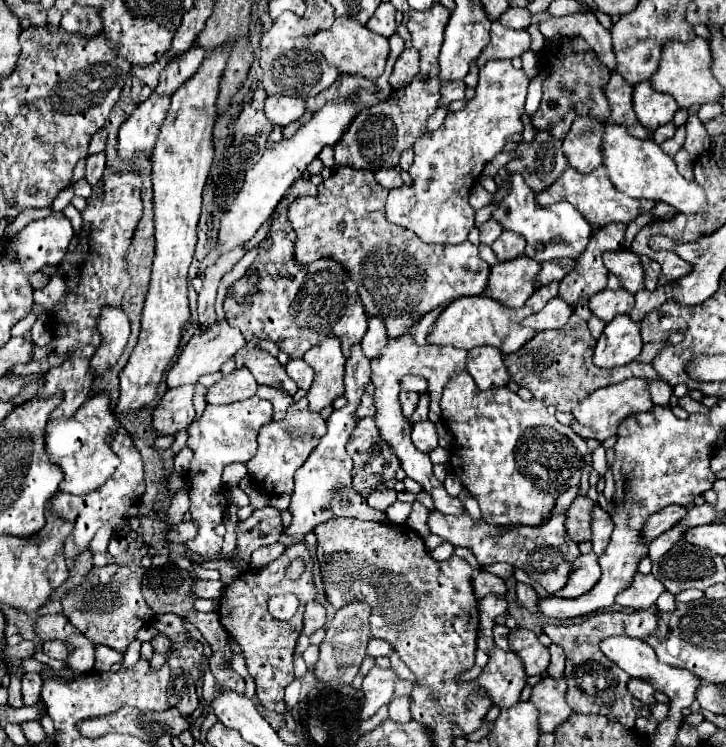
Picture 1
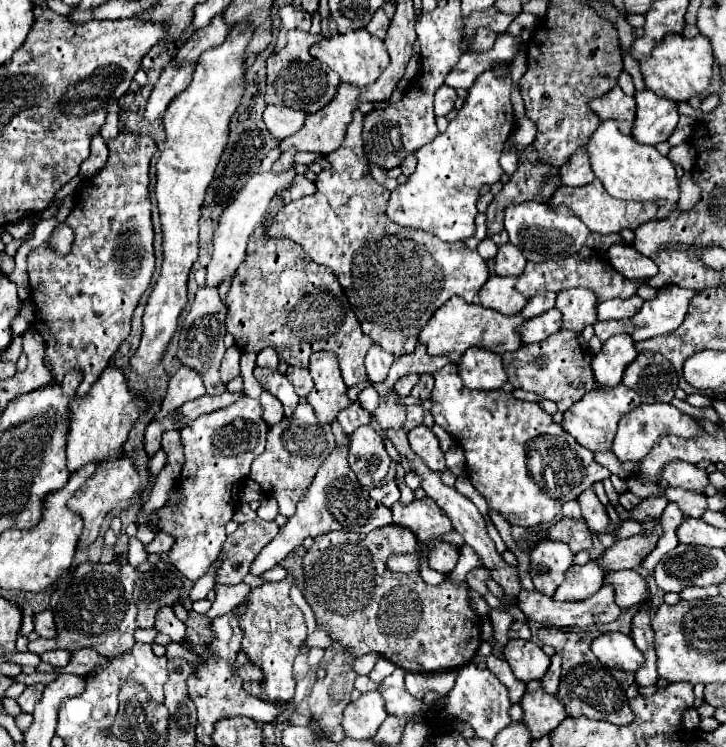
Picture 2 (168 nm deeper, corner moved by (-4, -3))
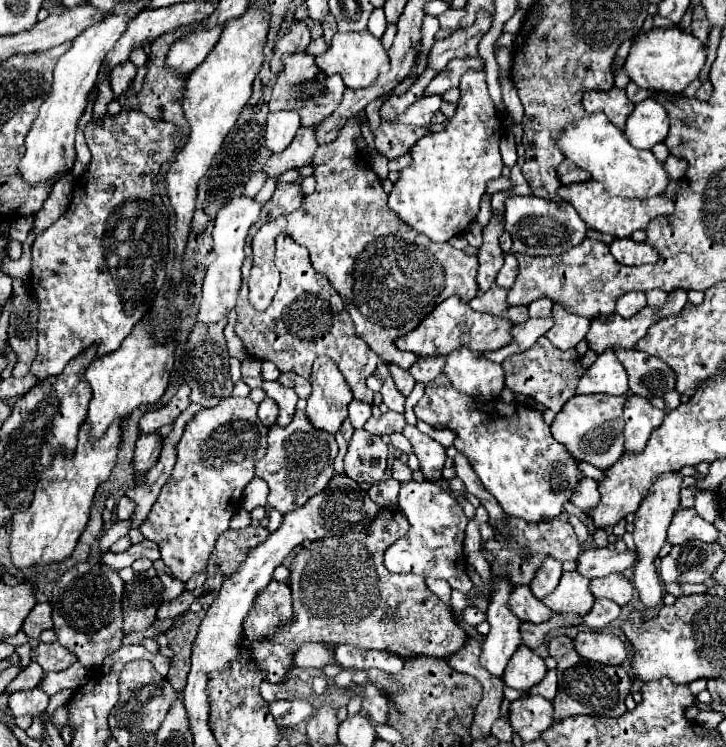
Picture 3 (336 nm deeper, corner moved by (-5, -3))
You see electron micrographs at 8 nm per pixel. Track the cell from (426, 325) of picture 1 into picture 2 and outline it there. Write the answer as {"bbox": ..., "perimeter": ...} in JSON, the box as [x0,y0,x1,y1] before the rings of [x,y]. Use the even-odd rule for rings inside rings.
{"bbox":[373,345,449,397],"perimeter":[[[418,345],[412,353],[398,357],[392,363],[386,380],[382,383],[373,384],[373,386],[380,397],[385,397],[388,395],[388,391],[393,389],[396,379],[400,379],[402,375],[408,375],[408,373],[434,373],[436,369],[440,369],[442,365],[449,362],[449,359],[444,355],[429,356],[426,353],[426,345]]]}

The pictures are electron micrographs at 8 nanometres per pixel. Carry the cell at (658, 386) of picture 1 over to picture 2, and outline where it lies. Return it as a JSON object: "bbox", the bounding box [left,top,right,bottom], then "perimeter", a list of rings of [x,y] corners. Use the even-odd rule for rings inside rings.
{"bbox":[622,351,678,403],"perimeter":[[[644,351],[626,367],[622,383],[632,387],[642,403],[670,403],[678,387],[678,375],[660,353]]]}

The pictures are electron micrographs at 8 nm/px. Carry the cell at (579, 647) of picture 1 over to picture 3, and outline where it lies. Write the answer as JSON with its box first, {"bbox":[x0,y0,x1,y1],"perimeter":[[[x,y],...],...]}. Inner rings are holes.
{"bbox":[549,637,631,721],"perimeter":[[[555,637],[549,643],[549,655],[557,661],[559,675],[559,691],[553,699],[555,721],[571,715],[601,715],[601,717],[619,717],[625,713],[625,697],[631,689],[631,677],[623,667],[607,667],[599,663],[585,661],[577,657],[573,649],[573,639]]]}

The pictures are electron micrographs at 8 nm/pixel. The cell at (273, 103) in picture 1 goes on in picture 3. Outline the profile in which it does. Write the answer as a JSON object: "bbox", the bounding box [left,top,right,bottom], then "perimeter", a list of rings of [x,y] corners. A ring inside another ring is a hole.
{"bbox":[265,111,299,153],"perimeter":[[[277,111],[267,115],[265,127],[265,147],[271,153],[281,153],[289,147],[299,129],[299,113]]]}

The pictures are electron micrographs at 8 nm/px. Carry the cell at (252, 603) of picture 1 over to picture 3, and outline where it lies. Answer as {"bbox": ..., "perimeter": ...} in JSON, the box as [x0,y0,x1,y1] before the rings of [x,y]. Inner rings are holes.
{"bbox":[243,581,291,641],"perimeter":[[[271,581],[257,597],[243,623],[249,641],[273,637],[277,627],[291,617],[291,589],[287,583]]]}

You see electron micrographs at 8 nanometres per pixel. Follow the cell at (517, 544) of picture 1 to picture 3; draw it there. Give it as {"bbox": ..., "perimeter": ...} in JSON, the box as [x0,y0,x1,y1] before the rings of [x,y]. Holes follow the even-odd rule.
{"bbox":[531,559,561,599],"perimeter":[[[549,559],[549,561],[545,561],[543,565],[541,565],[541,569],[537,571],[537,575],[535,575],[535,579],[531,581],[531,591],[533,591],[533,595],[537,597],[537,599],[543,599],[545,595],[549,595],[553,589],[555,589],[555,585],[559,583],[559,579],[561,579],[561,563],[559,561],[553,561],[553,559]]]}

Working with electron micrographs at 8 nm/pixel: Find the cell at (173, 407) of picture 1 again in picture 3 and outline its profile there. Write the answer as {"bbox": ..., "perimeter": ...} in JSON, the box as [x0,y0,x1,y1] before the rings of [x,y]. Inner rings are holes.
{"bbox":[133,435,161,473],"perimeter":[[[141,435],[135,445],[133,455],[133,469],[135,473],[147,473],[157,461],[161,453],[161,439],[159,435]]]}

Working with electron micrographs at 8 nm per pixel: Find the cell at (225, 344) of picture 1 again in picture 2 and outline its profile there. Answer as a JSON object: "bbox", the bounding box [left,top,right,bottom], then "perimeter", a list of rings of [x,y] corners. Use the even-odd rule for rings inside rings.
{"bbox":[156,365,206,417],"perimeter":[[[182,365],[176,375],[170,379],[168,383],[168,393],[162,401],[162,409],[156,413],[156,417],[166,417],[168,413],[176,411],[178,407],[182,407],[184,401],[190,401],[190,399],[198,399],[206,393],[206,387],[204,387],[204,381],[202,381],[202,375],[186,365]]]}

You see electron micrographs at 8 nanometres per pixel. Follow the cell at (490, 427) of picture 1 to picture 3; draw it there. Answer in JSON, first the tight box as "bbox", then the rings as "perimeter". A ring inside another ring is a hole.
{"bbox":[413,373,581,521],"perimeter":[[[443,373],[425,387],[425,395],[413,409],[419,421],[429,423],[431,427],[443,423],[457,433],[457,451],[469,457],[483,487],[497,499],[507,515],[521,517],[525,521],[555,519],[581,479],[581,471],[577,469],[573,455],[553,439],[549,425],[537,411],[531,411],[527,419],[521,419],[519,413],[513,413],[511,417],[495,415],[497,419],[493,419],[491,411],[481,407],[481,403],[457,393]]]}

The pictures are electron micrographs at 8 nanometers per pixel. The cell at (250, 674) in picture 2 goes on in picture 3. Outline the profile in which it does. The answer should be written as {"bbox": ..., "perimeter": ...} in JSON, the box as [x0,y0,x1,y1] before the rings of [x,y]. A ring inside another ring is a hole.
{"bbox":[249,507,467,683],"perimeter":[[[383,507],[373,523],[365,527],[359,533],[349,533],[345,537],[329,537],[329,539],[319,539],[299,551],[289,565],[289,587],[293,593],[293,619],[289,623],[279,625],[275,637],[257,641],[255,645],[249,647],[255,663],[267,673],[267,681],[271,683],[281,683],[285,675],[295,667],[293,657],[299,651],[301,643],[307,641],[329,641],[335,645],[347,643],[353,647],[361,649],[379,649],[379,651],[389,651],[395,653],[403,659],[411,657],[437,657],[445,659],[451,653],[457,653],[461,645],[465,645],[467,633],[457,627],[453,621],[449,607],[429,591],[425,585],[423,577],[417,575],[405,575],[405,573],[391,573],[383,565],[381,553],[389,545],[393,545],[399,537],[407,533],[407,519],[401,513],[401,509],[395,507]]]}

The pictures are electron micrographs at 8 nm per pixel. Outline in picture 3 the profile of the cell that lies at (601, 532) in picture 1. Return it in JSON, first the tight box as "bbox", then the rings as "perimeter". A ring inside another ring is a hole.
{"bbox":[571,477,599,511],"perimeter":[[[581,477],[577,487],[573,489],[571,495],[571,503],[581,507],[581,511],[589,511],[593,505],[597,505],[599,501],[599,491],[597,491],[597,481],[589,479],[589,477]]]}

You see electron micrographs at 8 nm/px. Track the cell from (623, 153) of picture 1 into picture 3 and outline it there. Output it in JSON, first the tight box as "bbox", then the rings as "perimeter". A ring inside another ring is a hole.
{"bbox":[559,113,667,199],"perimeter":[[[603,113],[587,115],[579,121],[567,123],[561,131],[559,147],[569,161],[589,171],[595,181],[603,183],[603,187],[617,197],[647,199],[661,195],[667,189],[667,173],[663,165],[653,157],[653,153],[635,149],[625,139],[623,131],[617,129]]]}

